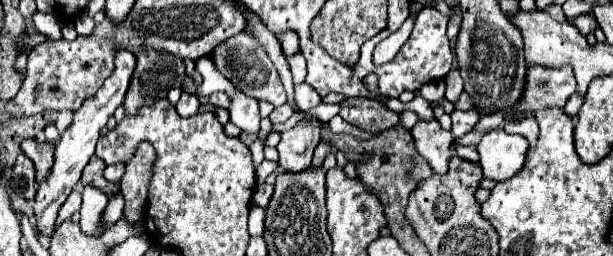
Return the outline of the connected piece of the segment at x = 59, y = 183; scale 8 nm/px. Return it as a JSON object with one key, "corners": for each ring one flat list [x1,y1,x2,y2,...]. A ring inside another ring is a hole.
{"corners":[[119,50,115,54,115,70,113,70,113,74,103,82,103,86,99,88,99,92,95,96,87,98,85,104,83,104,83,108,75,112,73,124,63,132,61,140,57,142,57,148,55,148,55,164,53,164,51,172,47,174,47,180,43,180,39,184,39,190,37,190,37,196,35,196,33,212,35,212,35,230,37,230,37,234,51,238,51,232,55,230,57,212,63,206,63,202,69,196,69,192,73,190,73,186,79,182,81,172,87,166,89,158,93,156,95,144,99,140,99,130,107,124,107,118,113,116,115,108,119,104,123,104,123,98,125,98,125,92,129,88,133,70,135,70,133,52]]}

